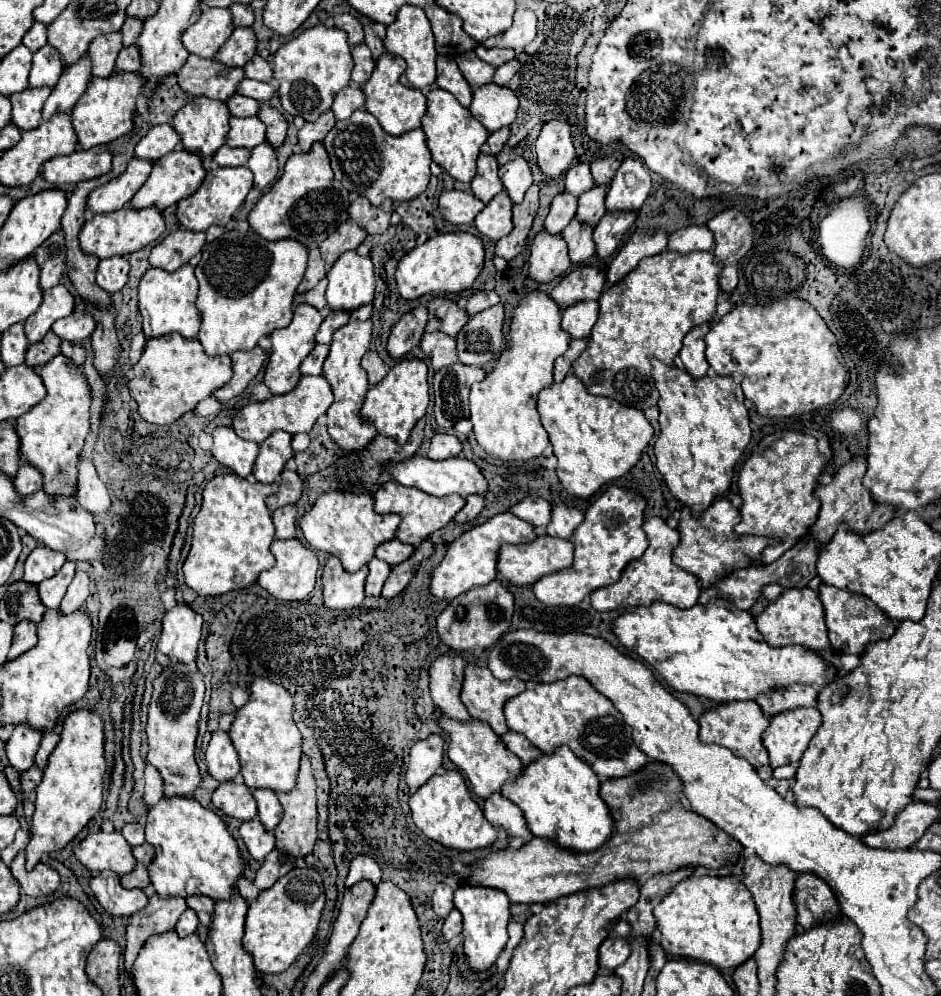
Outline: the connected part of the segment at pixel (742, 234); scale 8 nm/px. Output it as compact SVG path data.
M724 210L708 222L708 228L714 232L714 256L722 262L720 288L722 292L732 292L738 284L738 258L752 248L754 226L750 218L736 210Z

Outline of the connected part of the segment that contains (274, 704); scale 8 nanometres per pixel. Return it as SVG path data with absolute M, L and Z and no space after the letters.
M254 680L250 686L250 700L236 712L236 720L230 728L230 738L240 756L244 782L250 790L268 788L274 792L290 792L296 786L302 736L292 718L292 696L280 684L270 680Z

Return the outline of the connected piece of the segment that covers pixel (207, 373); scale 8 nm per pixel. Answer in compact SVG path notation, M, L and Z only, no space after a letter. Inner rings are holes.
M166 334L162 338L150 338L146 342L142 358L134 364L134 378L128 382L130 396L138 402L138 412L146 422L172 424L182 414L196 408L196 404L208 398L214 390L224 386L232 378L230 356L208 356L202 344L180 334Z

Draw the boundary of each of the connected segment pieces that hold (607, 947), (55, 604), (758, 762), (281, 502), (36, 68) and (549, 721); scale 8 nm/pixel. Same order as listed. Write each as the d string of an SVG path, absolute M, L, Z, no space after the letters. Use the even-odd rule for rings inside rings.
M606 938L600 944L600 968L616 970L620 964L624 964L630 958L630 944L620 938Z
M64 562L64 566L60 568L60 572L44 582L38 584L38 592L40 592L40 600L46 608L60 608L60 602L66 594L66 588L70 586L74 578L74 564L72 562Z
M754 700L728 702L728 704L720 704L716 708L710 708L700 716L698 724L700 724L700 740L702 742L712 742L712 744L730 748L736 756L746 758L754 766L754 770L758 772L758 776L762 780L772 778L772 768L768 766L770 764L768 762L768 752L762 744L762 734L766 732L770 722L768 722L768 716L764 714L764 710Z
M284 470L282 476L280 476L280 490L278 490L278 494L268 496L266 504L274 512L280 506L296 504L296 500L300 496L302 496L302 478L296 472L292 472L292 470Z
M46 44L44 48L40 48L34 54L32 60L32 70L30 70L30 86L38 88L38 86L50 86L54 88L58 78L62 76L66 64L60 56L60 52L56 48L52 48L50 44Z
M568 676L552 684L534 684L504 704L504 716L510 730L524 734L544 754L568 746L596 774L608 778L628 776L628 772L634 772L648 762L648 756L636 748L632 728L628 728L622 714L616 712L614 704L596 692L582 676Z

